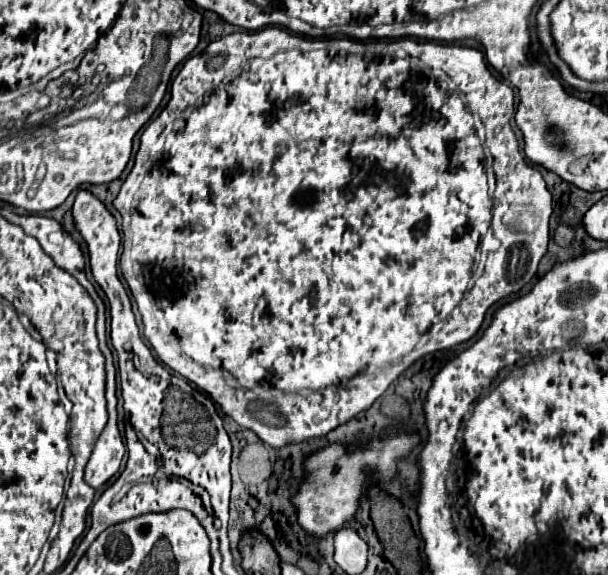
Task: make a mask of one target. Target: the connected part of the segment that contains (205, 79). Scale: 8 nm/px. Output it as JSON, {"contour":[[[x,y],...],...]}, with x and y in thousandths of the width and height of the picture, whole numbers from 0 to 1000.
{"contour":[[[438,47],[438,50],[413,56],[398,52],[349,71],[329,96],[313,99],[303,110],[303,117],[296,120],[296,127],[289,130],[286,144],[283,144],[283,169],[280,169],[276,183],[266,190],[266,197],[257,207],[250,207],[243,214],[243,221],[237,224],[237,231],[230,238],[230,259],[220,277],[220,290],[217,290],[214,304],[207,308],[207,315],[201,318],[201,332],[186,350],[188,360],[201,370],[201,381],[204,381],[204,419],[201,419],[197,468],[201,468],[201,478],[211,492],[214,506],[217,506],[217,517],[227,530],[227,541],[234,548],[237,583],[247,593],[247,600],[253,603],[257,617],[280,642],[286,642],[299,656],[322,666],[332,680],[339,680],[365,708],[365,715],[375,725],[382,725],[395,743],[418,750],[431,763],[431,770],[444,774],[447,781],[464,781],[464,777],[500,770],[500,767],[510,767],[520,760],[536,760],[556,739],[566,739],[589,718],[602,715],[641,673],[641,666],[664,642],[671,642],[681,628],[688,628],[691,621],[697,621],[704,614],[714,614],[724,607],[740,607],[753,597],[770,593],[789,572],[803,534],[813,530],[816,523],[829,520],[839,510],[852,510],[878,482],[885,457],[898,440],[901,384],[908,374],[908,339],[898,329],[891,301],[882,290],[875,290],[855,263],[855,252],[852,252],[849,235],[839,217],[842,197],[845,197],[845,158],[806,127],[806,120],[796,110],[796,96],[780,82],[763,82],[752,75],[684,71],[684,68],[651,68],[651,71],[635,75],[632,71],[592,75],[592,71],[579,71],[579,68],[507,66],[467,54],[461,47]]]}

